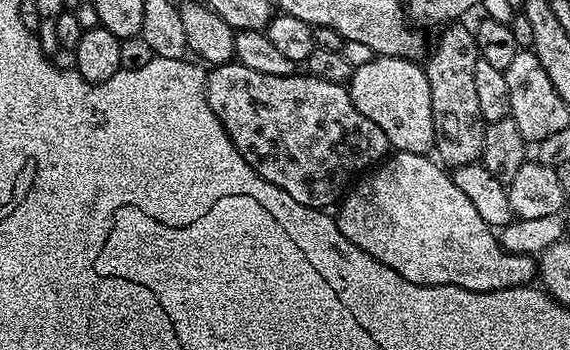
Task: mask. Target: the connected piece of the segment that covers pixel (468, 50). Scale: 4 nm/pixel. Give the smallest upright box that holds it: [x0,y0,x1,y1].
[423,22,486,170]

